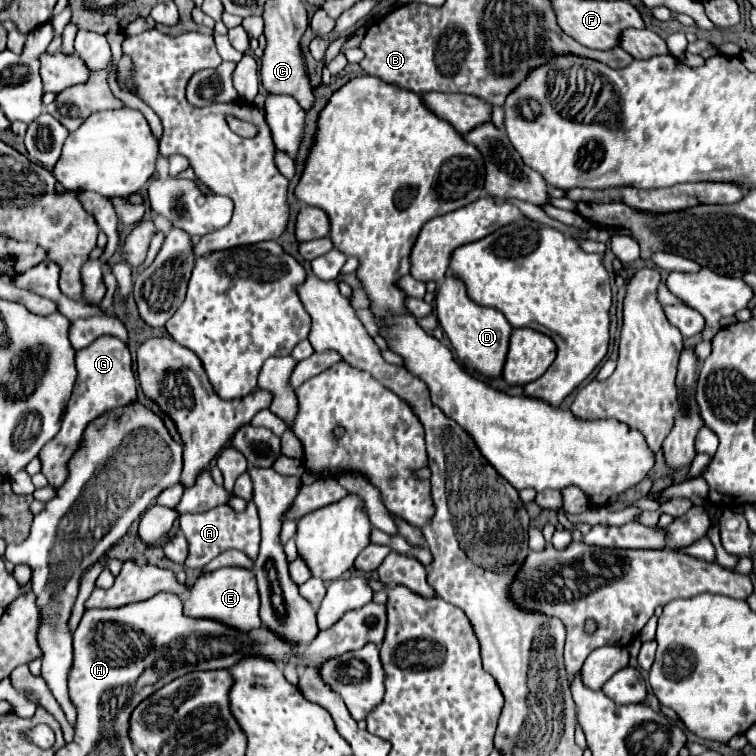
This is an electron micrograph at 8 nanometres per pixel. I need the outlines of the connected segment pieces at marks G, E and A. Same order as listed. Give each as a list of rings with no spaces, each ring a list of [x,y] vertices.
[[[104,335],[96,339],[92,345],[80,349],[76,353],[76,369],[78,369],[78,383],[76,383],[74,395],[70,397],[68,409],[64,413],[62,429],[52,441],[48,441],[48,445],[44,445],[44,449],[38,455],[42,461],[42,473],[46,475],[52,487],[64,485],[68,477],[68,461],[80,447],[86,427],[94,419],[102,417],[104,413],[118,409],[118,407],[128,407],[138,401],[138,395],[136,395],[138,383],[136,383],[136,375],[132,369],[132,357],[130,357],[128,345],[118,337]]]
[[[222,567],[202,575],[190,589],[190,595],[184,599],[184,613],[188,617],[216,619],[242,631],[250,631],[262,625],[258,609],[260,609],[260,597],[258,597],[256,577],[250,569],[244,567]]]
[[[254,501],[248,503],[246,511],[238,513],[232,507],[214,507],[206,513],[198,515],[180,515],[180,531],[188,539],[190,553],[186,567],[190,569],[202,569],[208,565],[214,557],[218,557],[222,551],[228,549],[238,549],[246,553],[250,559],[258,557],[258,545],[260,545],[260,519],[258,519],[258,509]]]

